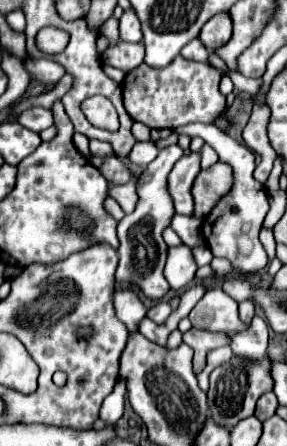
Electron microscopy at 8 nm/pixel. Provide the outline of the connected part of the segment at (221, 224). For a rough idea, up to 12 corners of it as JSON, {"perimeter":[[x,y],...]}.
{"perimeter":[[214,124],[174,132],[202,138],[234,170],[206,216],[204,240],[242,274],[268,264],[258,240],[268,192],[252,150]]}

